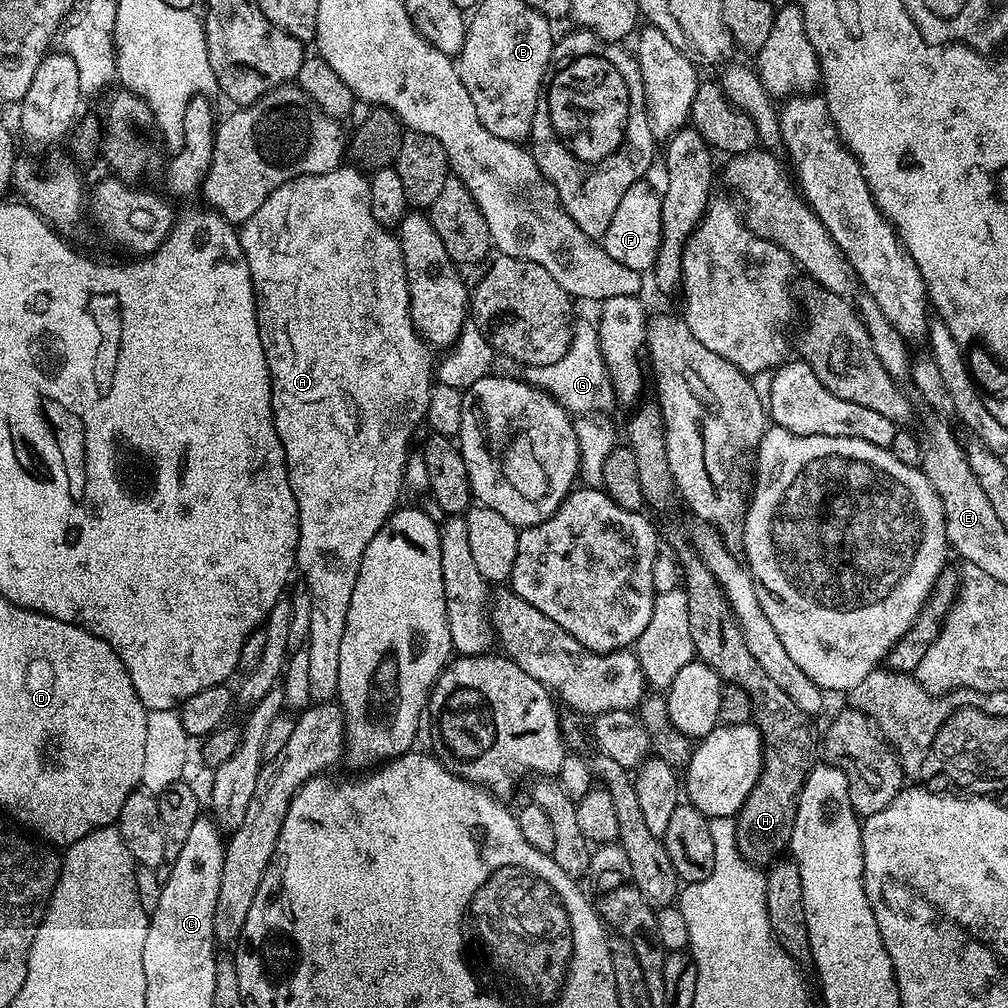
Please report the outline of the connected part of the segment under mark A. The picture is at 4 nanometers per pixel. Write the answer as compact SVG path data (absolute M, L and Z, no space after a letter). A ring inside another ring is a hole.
M341 166L335 168L333 172L326 174L314 174L313 176L300 176L296 180L286 182L250 214L250 218L245 220L239 229L242 250L246 254L246 266L250 266L250 278L252 279L252 289L256 295L256 317L258 318L258 334L262 338L262 350L266 354L268 369L272 375L272 421L276 423L276 433L284 447L284 461L288 463L288 481L290 490L298 502L298 542L296 543L296 568L298 572L304 575L303 584L306 591L310 594L310 630L308 631L308 643L306 647L310 654L310 696L316 702L328 702L336 696L338 690L338 654L342 647L342 634L346 630L346 610L350 610L350 598L354 594L354 582L358 582L358 570L362 566L362 554L366 554L366 546L370 546L370 538L378 534L378 530L388 520L388 517L396 511L400 496L400 487L404 484L404 467L408 464L408 443L412 440L412 435L416 432L416 423L423 421L428 414L428 403L434 383L434 360L432 364L433 349L420 339L416 332L416 327L412 324L412 315L410 314L410 294L408 293L408 283L406 282L406 266L404 265L404 255L400 249L400 241L389 229L378 223L374 214L370 210L370 180L365 173L361 172L355 166Z

